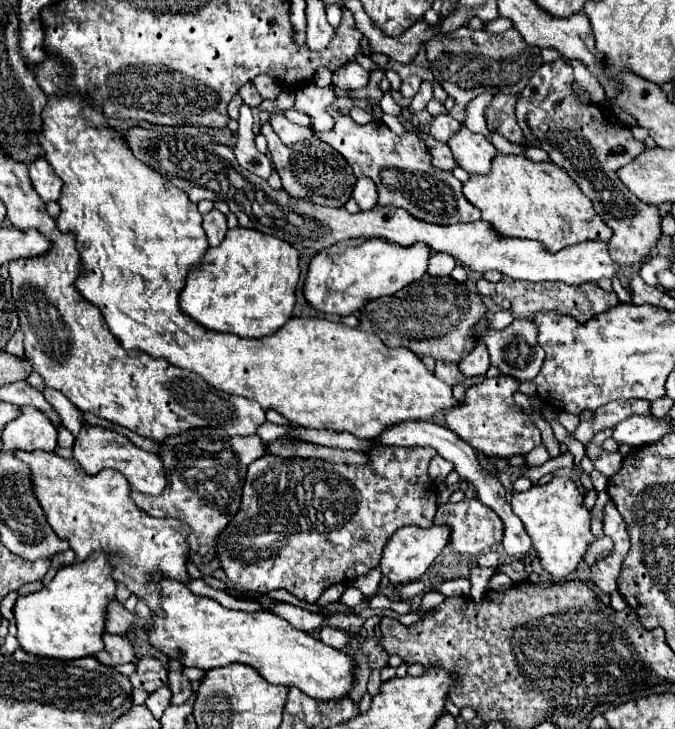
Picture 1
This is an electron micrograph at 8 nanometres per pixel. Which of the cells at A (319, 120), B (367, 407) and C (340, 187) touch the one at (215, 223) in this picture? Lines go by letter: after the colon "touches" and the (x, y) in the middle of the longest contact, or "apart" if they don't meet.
A: apart
B: touches (204, 231)
C: apart

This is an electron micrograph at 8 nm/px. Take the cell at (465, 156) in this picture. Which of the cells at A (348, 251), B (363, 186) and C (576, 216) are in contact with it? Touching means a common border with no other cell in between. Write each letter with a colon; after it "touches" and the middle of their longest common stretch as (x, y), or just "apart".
A: apart
B: apart
C: touches (489, 167)

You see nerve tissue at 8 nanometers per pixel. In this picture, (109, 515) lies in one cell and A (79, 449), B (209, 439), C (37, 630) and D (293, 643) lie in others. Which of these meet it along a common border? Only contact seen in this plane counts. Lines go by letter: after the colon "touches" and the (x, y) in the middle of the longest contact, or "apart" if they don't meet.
A: touches (103, 469)
B: touches (158, 517)
C: touches (108, 562)
D: touches (159, 603)

